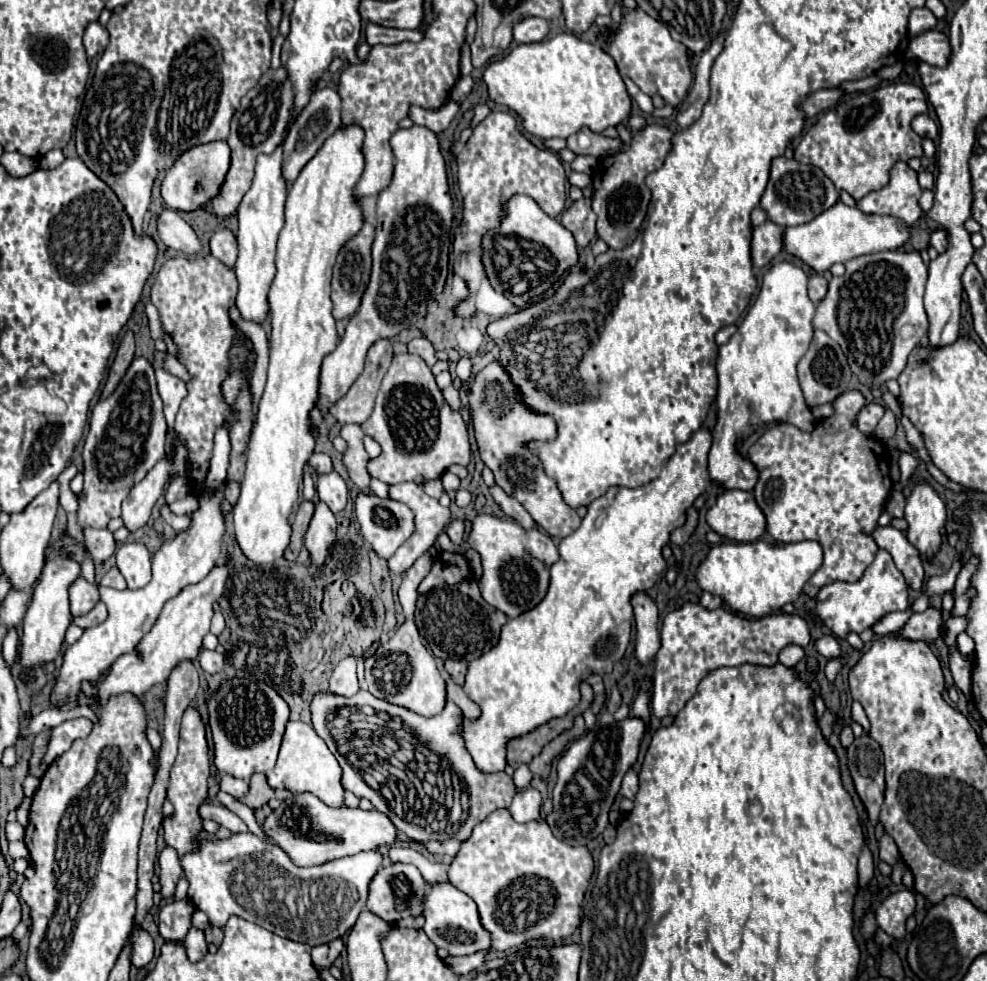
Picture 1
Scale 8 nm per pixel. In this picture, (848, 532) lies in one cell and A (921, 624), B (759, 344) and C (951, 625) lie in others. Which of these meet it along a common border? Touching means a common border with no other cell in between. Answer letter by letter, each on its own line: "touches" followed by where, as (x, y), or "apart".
A: apart
B: touches (799, 428)
C: apart

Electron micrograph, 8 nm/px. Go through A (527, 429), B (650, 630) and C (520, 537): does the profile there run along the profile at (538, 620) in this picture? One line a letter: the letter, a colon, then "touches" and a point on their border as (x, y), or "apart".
A: touches (571, 532)
B: touches (631, 604)
C: touches (548, 585)

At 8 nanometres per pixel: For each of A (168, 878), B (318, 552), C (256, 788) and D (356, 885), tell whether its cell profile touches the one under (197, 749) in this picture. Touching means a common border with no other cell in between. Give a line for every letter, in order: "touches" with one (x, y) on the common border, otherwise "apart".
A: touches (174, 848)
B: apart
C: apart
D: touches (193, 848)

